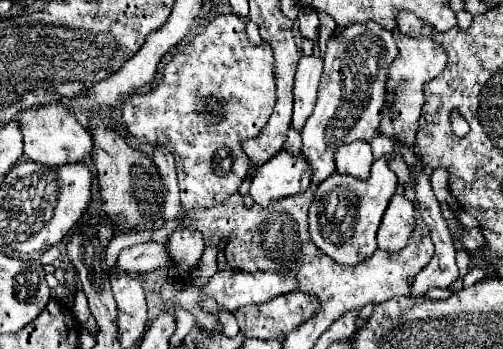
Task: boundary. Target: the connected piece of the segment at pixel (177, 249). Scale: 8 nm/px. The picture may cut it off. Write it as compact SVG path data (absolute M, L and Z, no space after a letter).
M179 227L169 237L167 249L169 249L169 255L175 261L179 273L191 273L195 269L195 263L201 259L203 249L205 249L203 235L195 229Z

